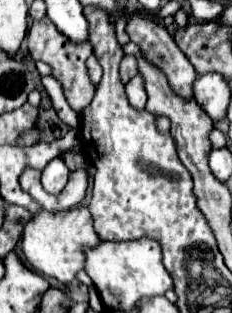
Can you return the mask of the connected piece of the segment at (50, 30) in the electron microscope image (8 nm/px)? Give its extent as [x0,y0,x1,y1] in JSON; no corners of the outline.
[27,16,95,112]

